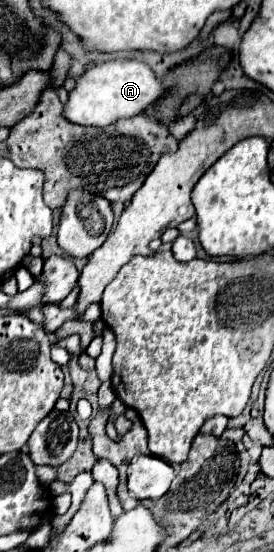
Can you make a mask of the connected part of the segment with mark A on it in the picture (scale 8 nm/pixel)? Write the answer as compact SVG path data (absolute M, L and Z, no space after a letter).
M108 60L104 64L88 68L68 94L62 116L80 126L108 126L120 118L132 118L146 110L148 104L164 94L162 82L154 72L138 60Z

